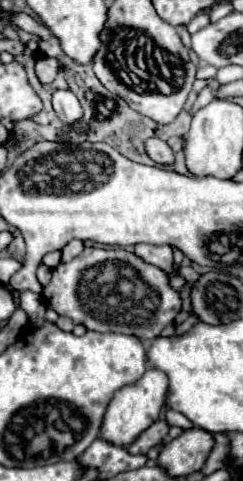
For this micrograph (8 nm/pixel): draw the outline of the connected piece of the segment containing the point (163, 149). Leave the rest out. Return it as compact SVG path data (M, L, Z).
M150 138L146 142L146 150L148 150L148 156L156 162L156 164L162 164L162 166L170 166L174 164L174 152L172 148L160 140L160 138Z

